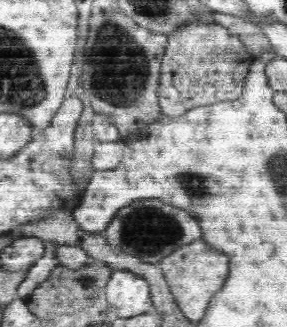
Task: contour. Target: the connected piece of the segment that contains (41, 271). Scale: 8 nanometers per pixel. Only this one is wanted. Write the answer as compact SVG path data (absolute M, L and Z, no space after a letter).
M46 241L46 245L44 246L43 256L37 260L31 267L30 272L27 277L19 284L18 294L21 300L26 300L34 291L41 285L44 281L50 278L51 273L55 271L60 265L58 263L59 260L59 249L61 249L61 243L57 243L56 241Z

